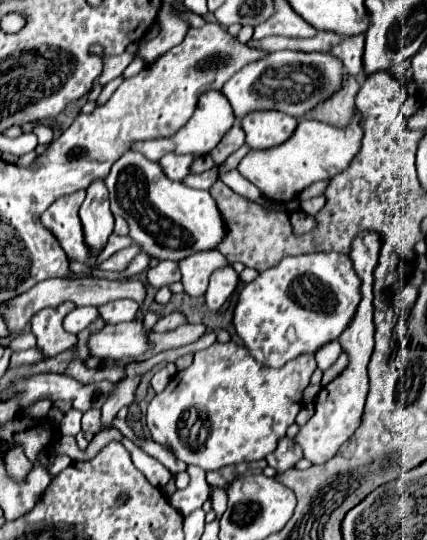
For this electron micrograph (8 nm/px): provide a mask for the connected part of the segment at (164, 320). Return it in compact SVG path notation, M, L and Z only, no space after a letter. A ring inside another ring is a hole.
M170 313L166 317L160 317L158 323L152 327L152 331L154 333L166 333L166 331L172 331L172 329L184 325L184 323L186 323L186 319L182 313Z

